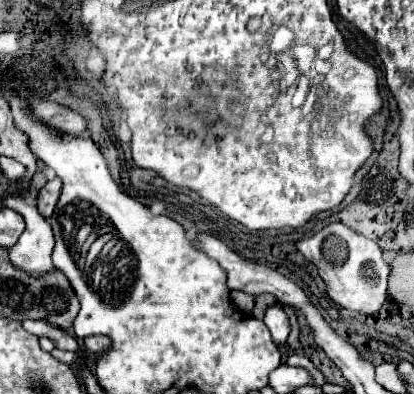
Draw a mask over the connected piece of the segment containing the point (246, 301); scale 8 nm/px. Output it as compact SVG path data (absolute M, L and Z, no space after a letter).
M233 291L231 301L233 301L233 307L243 313L249 313L253 309L253 295L247 295L243 291Z

